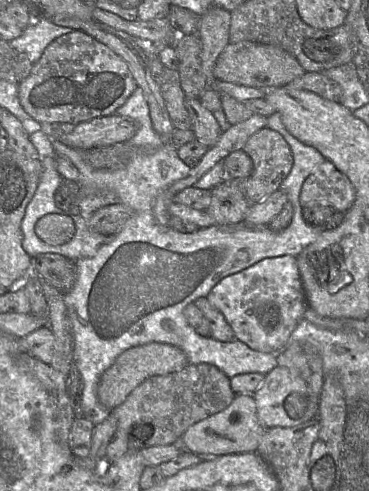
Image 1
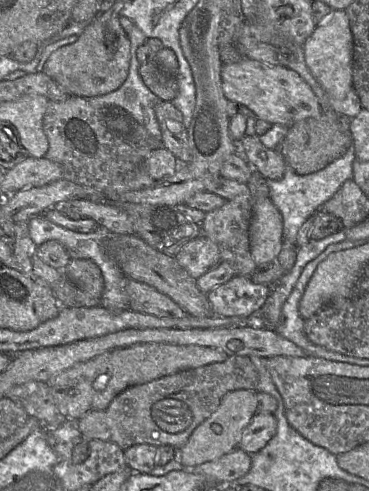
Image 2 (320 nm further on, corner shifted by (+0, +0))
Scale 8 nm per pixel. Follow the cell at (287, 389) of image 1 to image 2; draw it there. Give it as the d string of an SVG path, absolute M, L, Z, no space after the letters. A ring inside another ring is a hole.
M256 413L243 429L237 448L254 455L263 449L277 430L277 420L271 413Z

